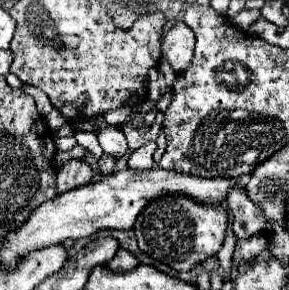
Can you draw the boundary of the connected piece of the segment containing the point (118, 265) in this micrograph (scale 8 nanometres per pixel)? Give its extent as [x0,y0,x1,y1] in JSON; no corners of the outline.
[107,249,137,271]

